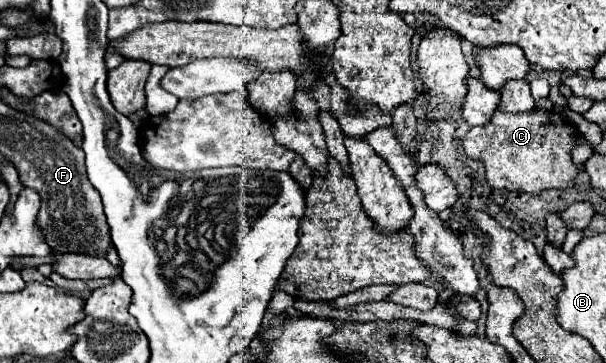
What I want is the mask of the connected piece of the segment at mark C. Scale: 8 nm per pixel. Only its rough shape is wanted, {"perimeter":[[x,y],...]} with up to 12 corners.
{"perimeter":[[496,109],[466,133],[492,187],[566,189],[584,137],[556,111]]}

